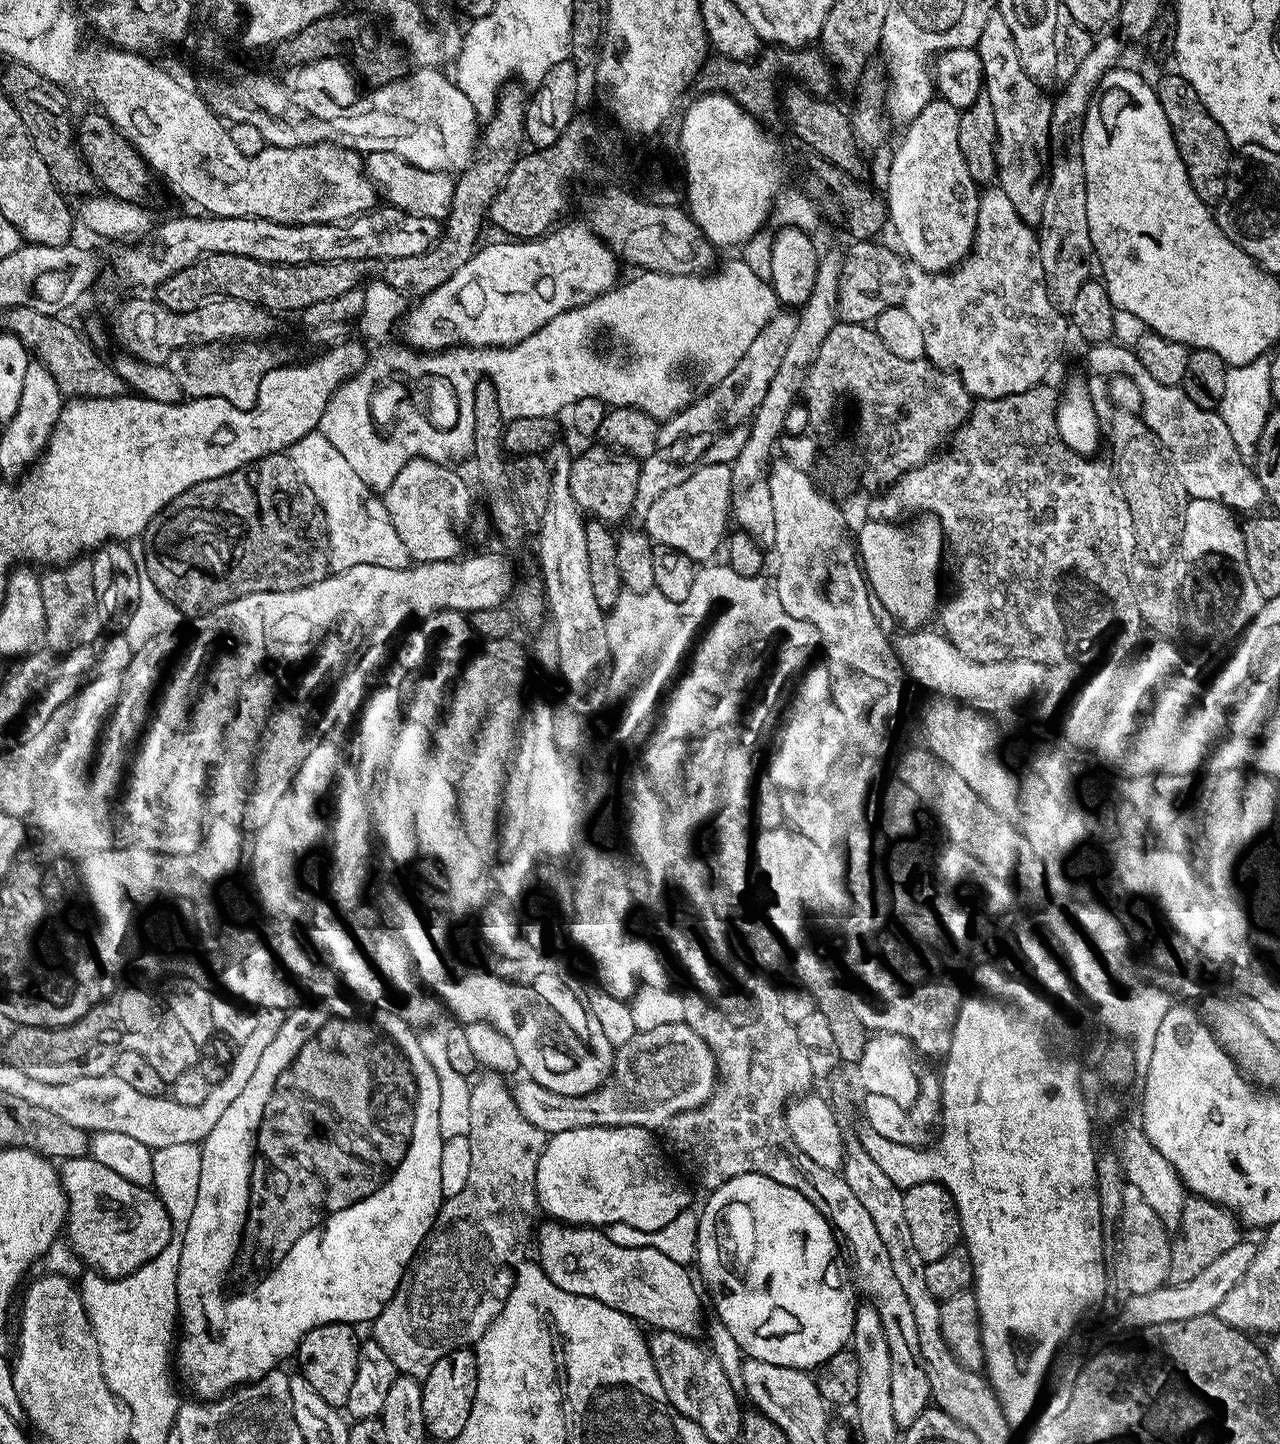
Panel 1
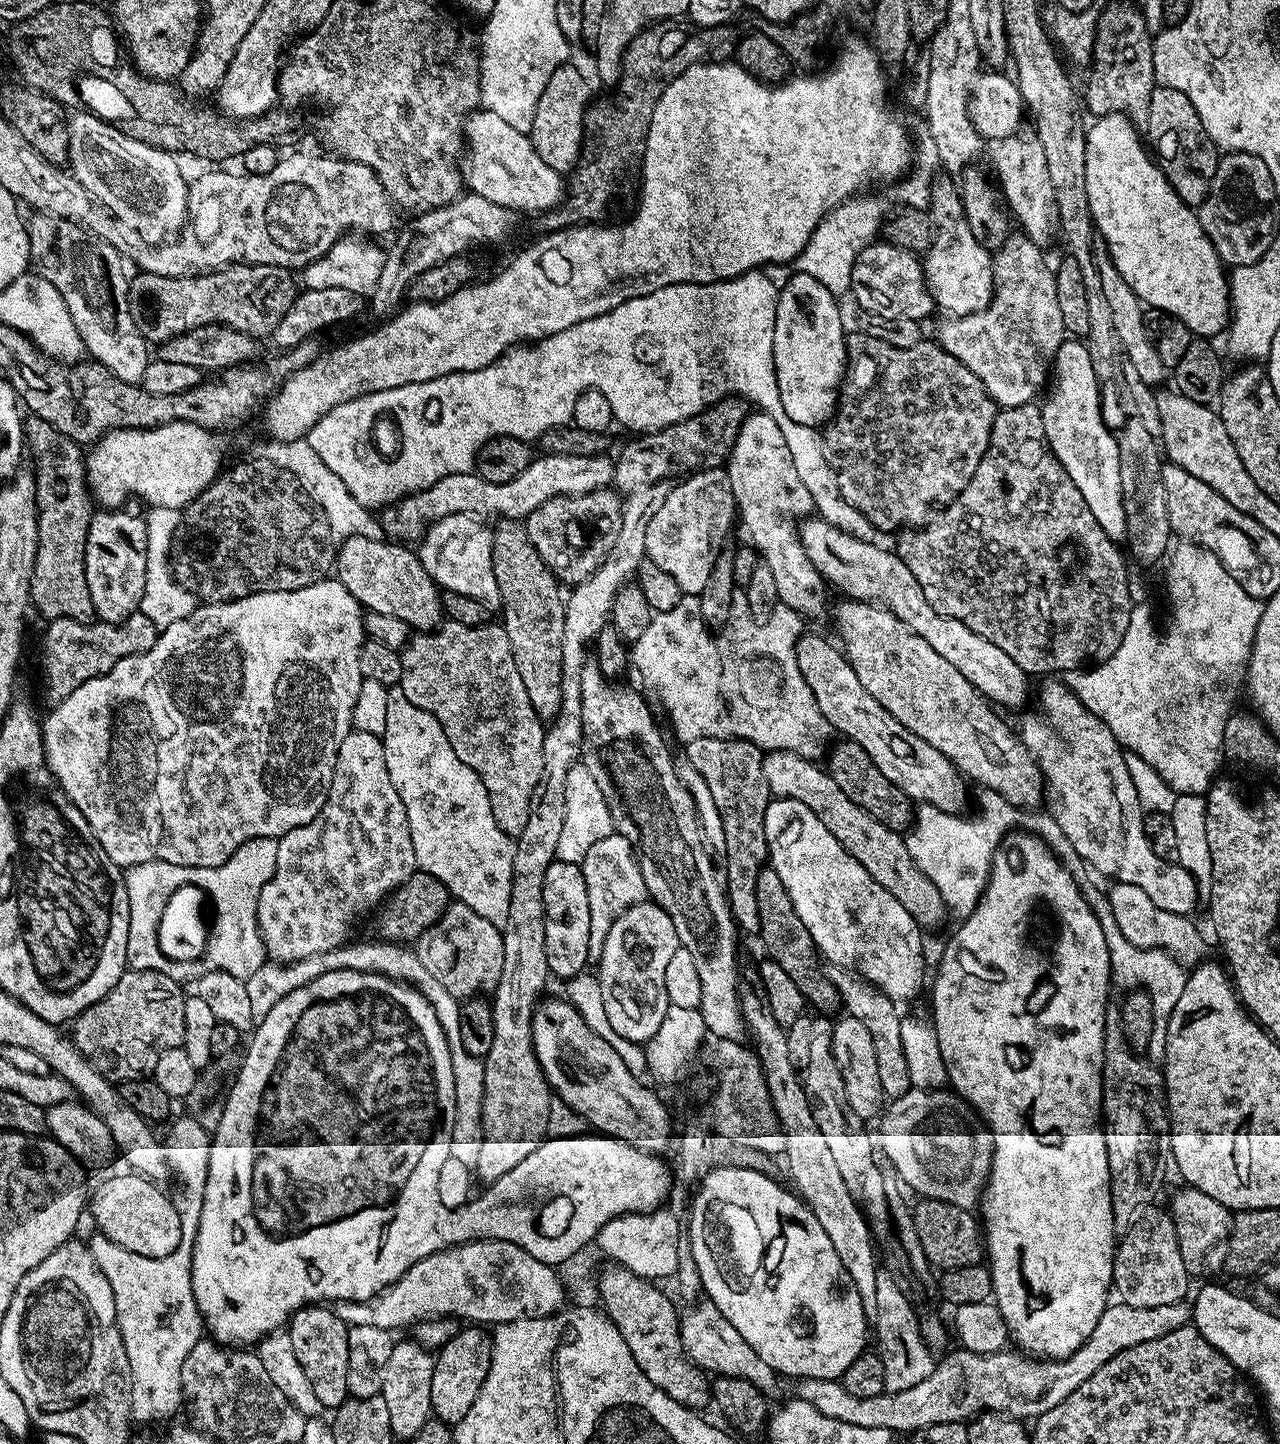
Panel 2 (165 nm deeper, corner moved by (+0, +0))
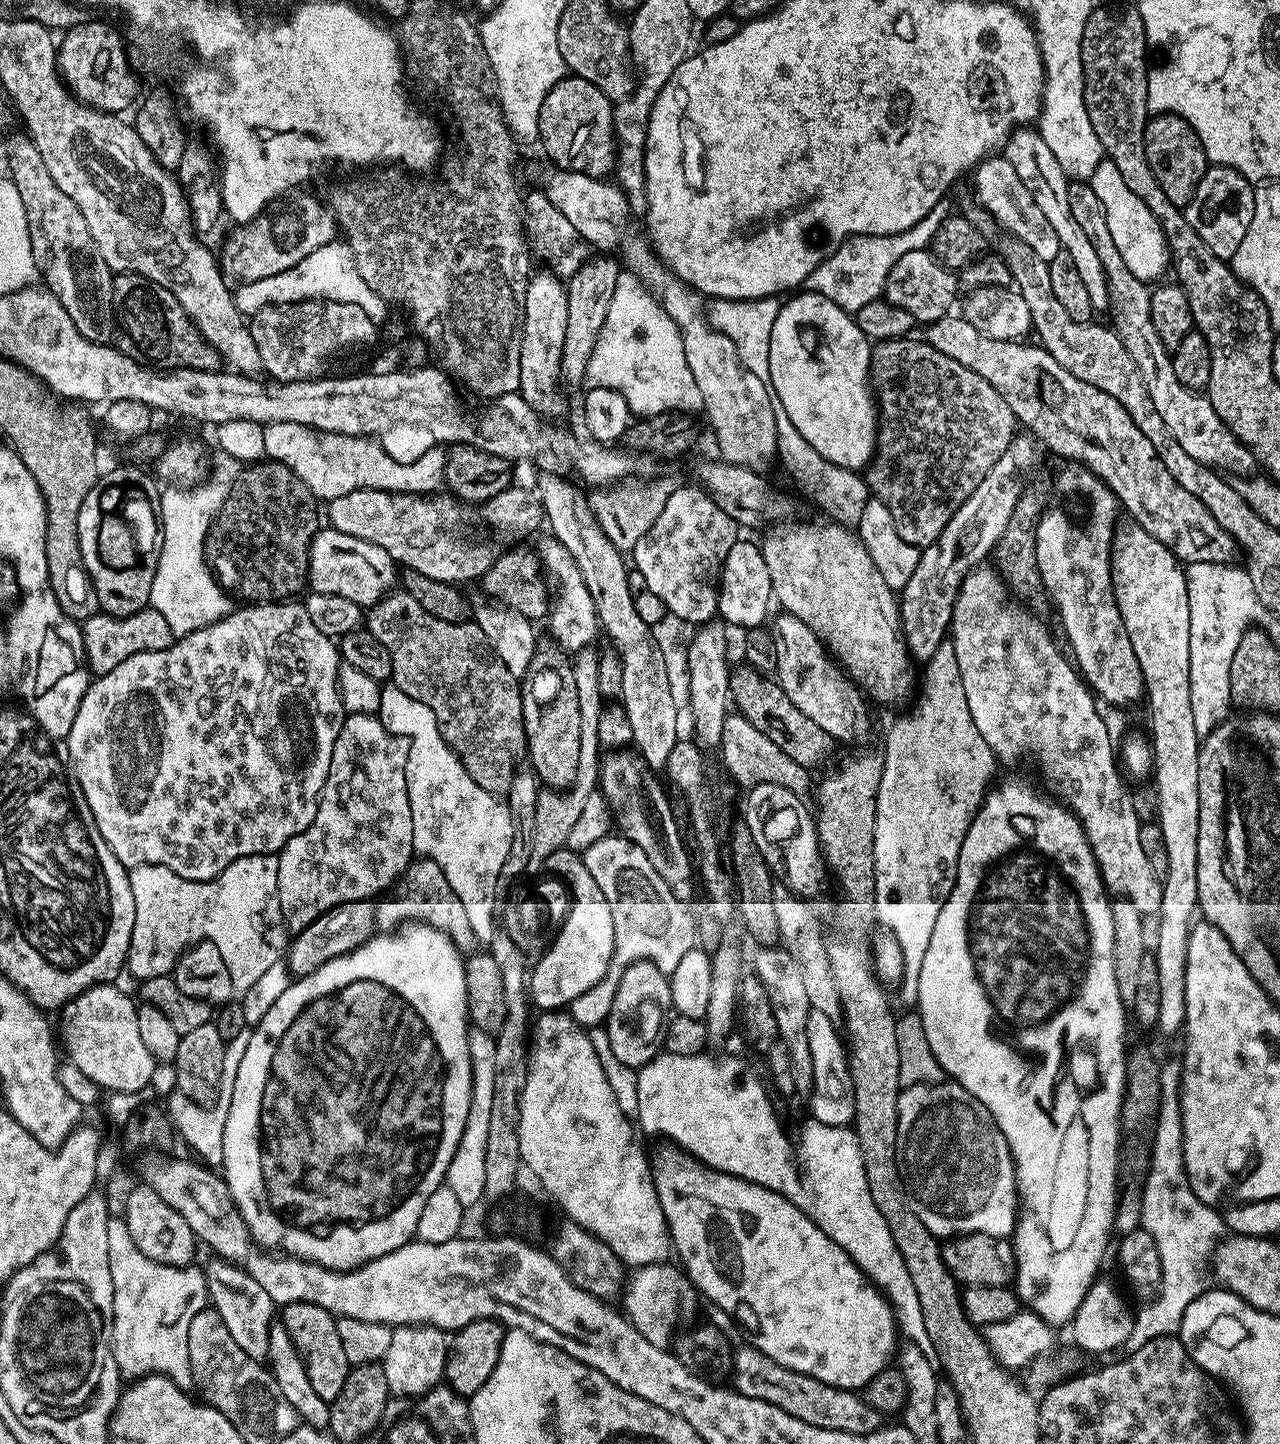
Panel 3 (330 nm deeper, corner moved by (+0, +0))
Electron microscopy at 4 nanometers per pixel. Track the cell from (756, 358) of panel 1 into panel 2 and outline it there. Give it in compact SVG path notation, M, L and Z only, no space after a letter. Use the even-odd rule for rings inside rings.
M729 394L718 403L704 408L698 415L690 419L684 419L680 423L671 424L660 431L645 433L635 437L634 441L628 443L622 450L620 456L617 455L613 465L613 485L617 491L629 494L637 488L647 487L649 484L661 483L674 476L680 478L701 469L721 467L727 455L733 448L737 440L738 432L742 422L750 411L747 401L736 394Z

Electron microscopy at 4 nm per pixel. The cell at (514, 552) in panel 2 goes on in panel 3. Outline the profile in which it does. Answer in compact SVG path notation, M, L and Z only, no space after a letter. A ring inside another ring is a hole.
M552 642L547 643L541 643L537 647L528 673L522 677L522 718L528 739L526 760L541 785L552 790L563 790L574 782L578 774L582 714L578 706L573 665L563 648Z

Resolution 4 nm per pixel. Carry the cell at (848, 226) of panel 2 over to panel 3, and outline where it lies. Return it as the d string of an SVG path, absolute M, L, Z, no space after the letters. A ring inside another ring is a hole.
M948 198L940 200L938 206L934 206L926 218L922 218L922 222L914 222L914 226L905 232L893 236L851 236L844 243L836 245L836 249L809 274L807 291L817 292L849 314L855 314L867 303L881 299L885 295L887 276L899 258L931 245L934 234L938 234L938 226L942 226L942 222L953 211L950 201Z

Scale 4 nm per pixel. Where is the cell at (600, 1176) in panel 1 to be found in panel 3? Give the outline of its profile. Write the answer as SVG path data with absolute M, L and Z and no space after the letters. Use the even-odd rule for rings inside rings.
M407 922L397 928L394 934L377 934L368 940L361 948L354 950L345 956L334 958L309 976L301 976L293 979L288 985L286 994L266 1010L266 1018L251 1029L253 1037L250 1040L250 1046L246 1047L242 1054L241 1061L238 1062L238 1070L235 1077L230 1081L232 1087L232 1100L227 1101L228 1113L226 1114L226 1130L222 1134L222 1175L228 1183L230 1198L238 1206L242 1218L248 1227L248 1233L253 1240L265 1250L276 1250L281 1244L283 1251L290 1256L298 1256L301 1260L309 1260L315 1264L321 1264L327 1268L333 1268L339 1272L349 1272L351 1268L360 1268L366 1262L382 1258L394 1250L398 1250L403 1244L409 1243L415 1237L418 1218L422 1218L422 1206L426 1206L426 1198L434 1194L444 1184L444 1175L450 1166L450 1158L458 1150L458 1142L462 1140L462 1130L466 1126L466 1118L470 1114L470 1098L472 1097L472 1063L470 1062L470 1050L468 1049L468 1034L470 1031L470 1021L468 1018L468 995L466 994L466 970L464 969L465 957L461 951L456 948L454 942L432 925L421 922Z

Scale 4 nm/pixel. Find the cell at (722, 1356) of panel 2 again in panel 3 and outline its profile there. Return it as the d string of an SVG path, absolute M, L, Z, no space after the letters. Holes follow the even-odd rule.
M661 1262L635 1269L625 1279L622 1289L623 1315L627 1316L634 1330L638 1330L642 1338L646 1338L646 1342L659 1348L665 1347L673 1339L677 1331L676 1323L680 1320L680 1311L694 1311L696 1300L698 1301L698 1293L692 1287L692 1281L675 1263L673 1264L672 1262Z

